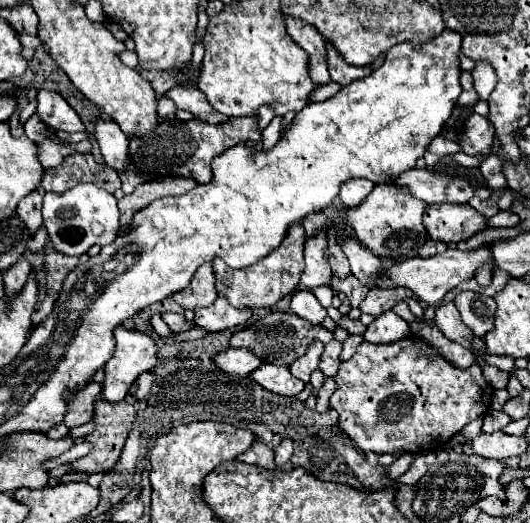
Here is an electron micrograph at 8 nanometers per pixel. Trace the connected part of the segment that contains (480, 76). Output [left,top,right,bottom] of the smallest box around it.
[473,63,497,101]

